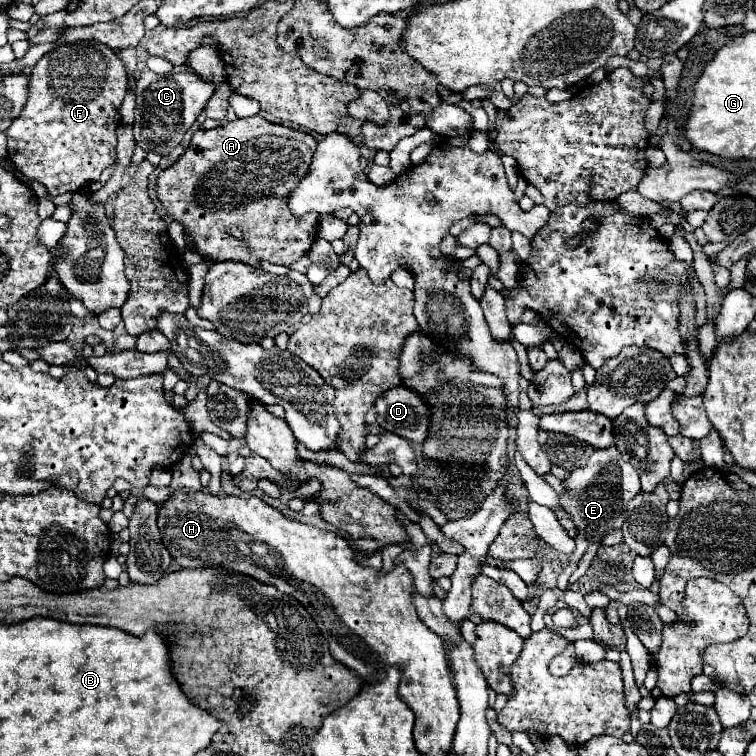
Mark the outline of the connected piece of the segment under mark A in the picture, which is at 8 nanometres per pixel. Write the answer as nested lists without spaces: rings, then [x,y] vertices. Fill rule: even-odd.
[[[253,115],[247,119],[235,119],[217,129],[197,129],[193,133],[193,141],[185,155],[169,169],[161,171],[157,179],[157,197],[161,199],[167,213],[171,213],[195,241],[199,255],[215,261],[243,261],[249,265],[259,265],[259,259],[271,263],[295,263],[301,259],[311,241],[317,237],[317,213],[307,213],[303,217],[295,217],[289,213],[285,205],[285,197],[295,185],[299,177],[307,173],[307,165],[311,163],[317,141],[299,129],[289,129],[283,125],[275,125],[265,121],[261,115]],[[239,225],[243,227],[245,239],[237,241],[225,233],[225,227]]]

